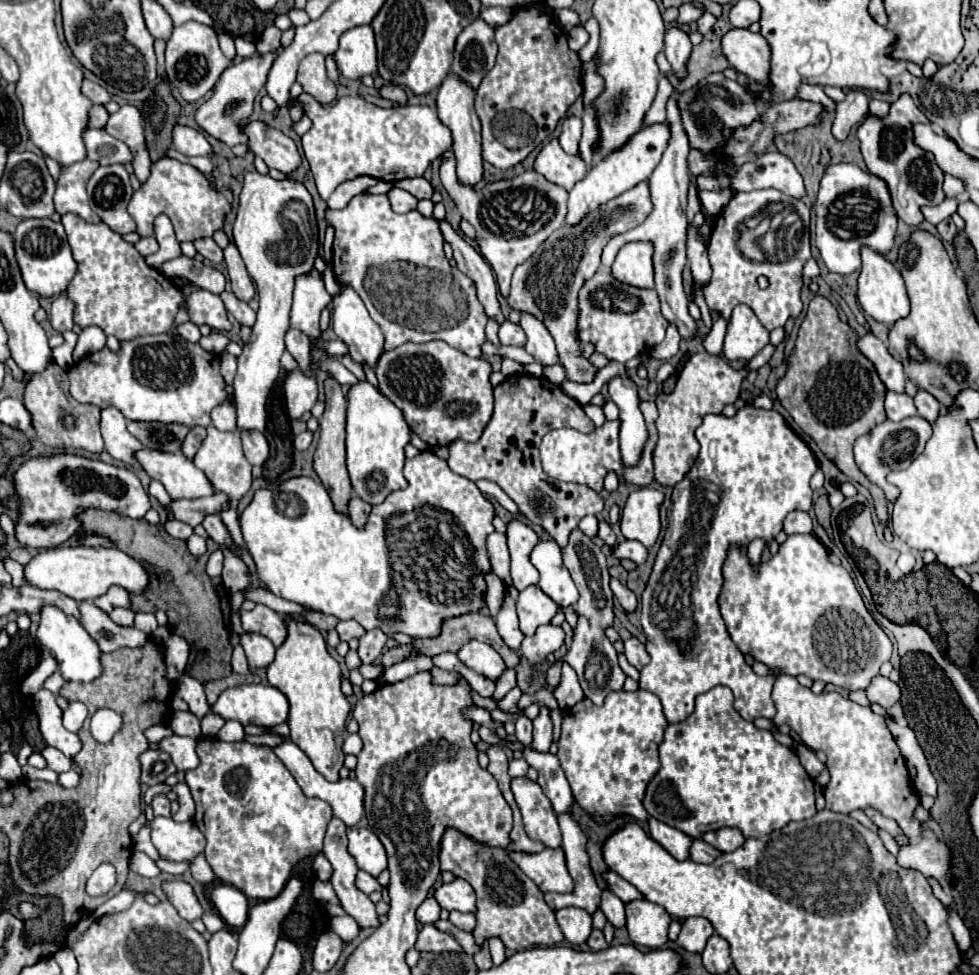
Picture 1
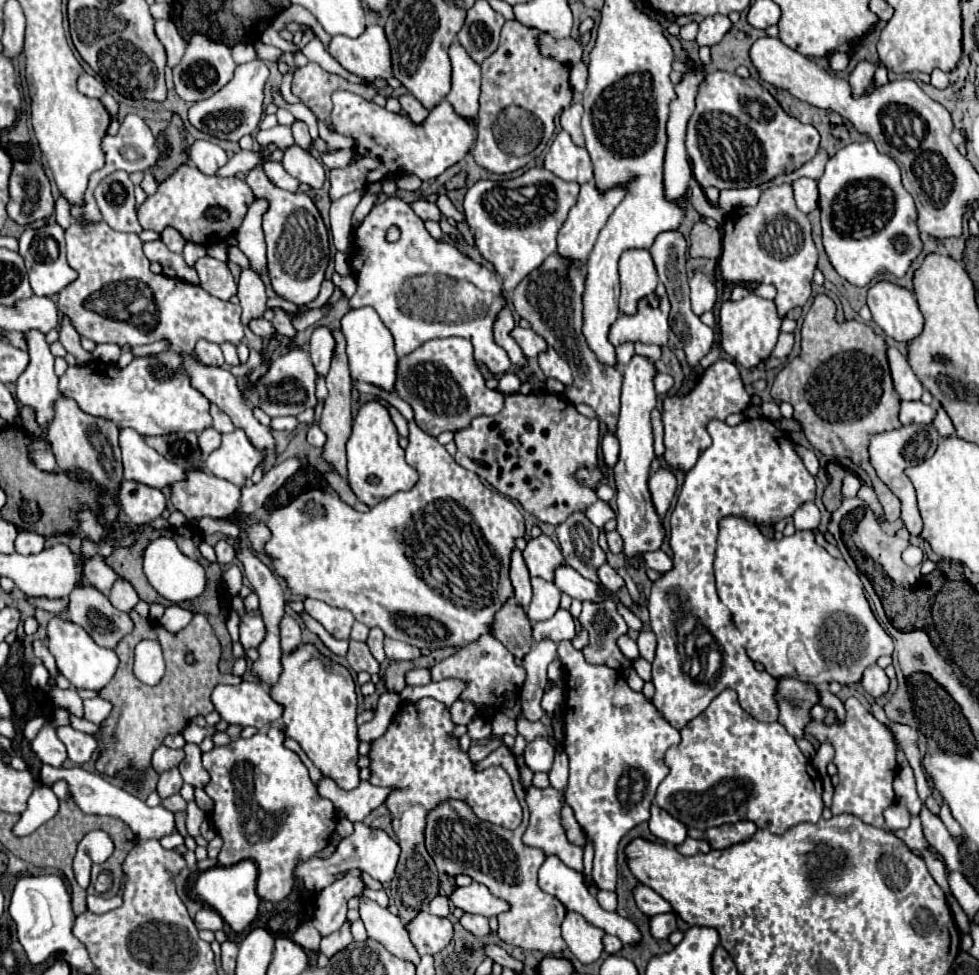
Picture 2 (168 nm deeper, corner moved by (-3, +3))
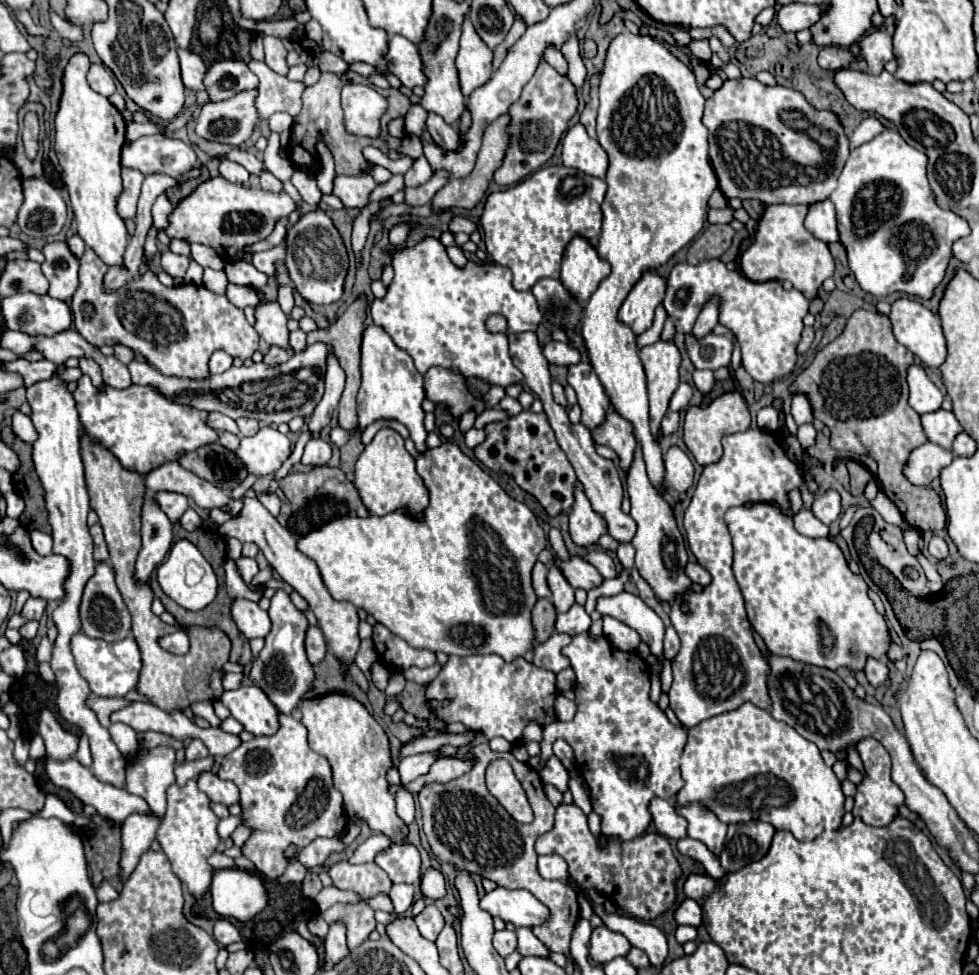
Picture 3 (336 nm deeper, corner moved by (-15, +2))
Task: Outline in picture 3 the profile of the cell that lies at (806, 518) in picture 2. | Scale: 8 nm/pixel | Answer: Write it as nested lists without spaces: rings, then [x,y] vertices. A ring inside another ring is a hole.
[[[828,490],[826,494],[816,496],[814,504],[812,504],[812,514],[824,524],[832,524],[840,516],[840,496],[838,496],[838,492]]]

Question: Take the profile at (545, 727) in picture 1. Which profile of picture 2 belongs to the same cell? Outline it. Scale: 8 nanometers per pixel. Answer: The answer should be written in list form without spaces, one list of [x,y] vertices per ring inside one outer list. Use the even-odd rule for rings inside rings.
[[[538,737],[536,741],[526,745],[524,761],[532,773],[548,773],[554,761],[554,747],[546,737]]]

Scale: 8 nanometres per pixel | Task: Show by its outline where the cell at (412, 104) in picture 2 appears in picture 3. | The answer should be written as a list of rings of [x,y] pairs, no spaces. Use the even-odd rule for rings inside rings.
[[[428,112],[426,130],[428,130],[428,134],[432,136],[432,140],[434,140],[438,146],[442,146],[442,148],[446,148],[446,150],[454,150],[454,148],[458,146],[458,132],[456,132],[450,124],[446,124],[446,122],[444,122],[438,114],[434,114],[434,112]]]

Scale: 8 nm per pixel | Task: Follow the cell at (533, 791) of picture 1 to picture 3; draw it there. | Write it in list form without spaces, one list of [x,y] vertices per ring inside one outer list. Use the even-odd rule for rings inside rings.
[[[562,802],[560,806],[556,806],[554,828],[548,830],[548,834],[536,838],[536,854],[562,856],[568,862],[570,874],[584,890],[592,886],[598,888],[618,908],[626,910],[630,916],[636,916],[640,920],[654,920],[676,898],[674,880],[680,874],[680,866],[664,836],[642,834],[626,844],[618,844],[616,840],[606,840],[606,850],[600,850],[596,838],[588,830],[586,816],[576,804]]]

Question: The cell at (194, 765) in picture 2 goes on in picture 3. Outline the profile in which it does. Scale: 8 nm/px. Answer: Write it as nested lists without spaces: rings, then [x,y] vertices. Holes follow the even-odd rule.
[[[212,770],[208,774],[200,774],[198,786],[214,802],[222,802],[226,806],[238,802],[238,788],[236,788],[236,784],[232,784],[228,780],[220,780]]]

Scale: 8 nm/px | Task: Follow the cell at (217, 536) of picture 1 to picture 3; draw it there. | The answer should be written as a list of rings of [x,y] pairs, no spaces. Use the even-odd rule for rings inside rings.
[[[280,588],[270,600],[268,614],[272,620],[272,630],[266,636],[266,646],[262,648],[260,656],[252,662],[250,678],[256,686],[260,686],[268,694],[268,698],[282,714],[292,714],[292,710],[300,704],[300,700],[310,690],[310,684],[314,680],[312,664],[306,660],[306,652],[304,652],[304,634],[308,628],[308,620],[292,604],[290,594]]]

